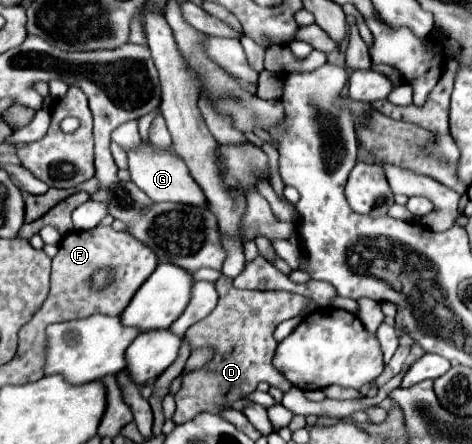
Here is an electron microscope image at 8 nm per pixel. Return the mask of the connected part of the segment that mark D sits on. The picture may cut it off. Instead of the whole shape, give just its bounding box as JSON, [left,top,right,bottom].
[173,276,307,424]

